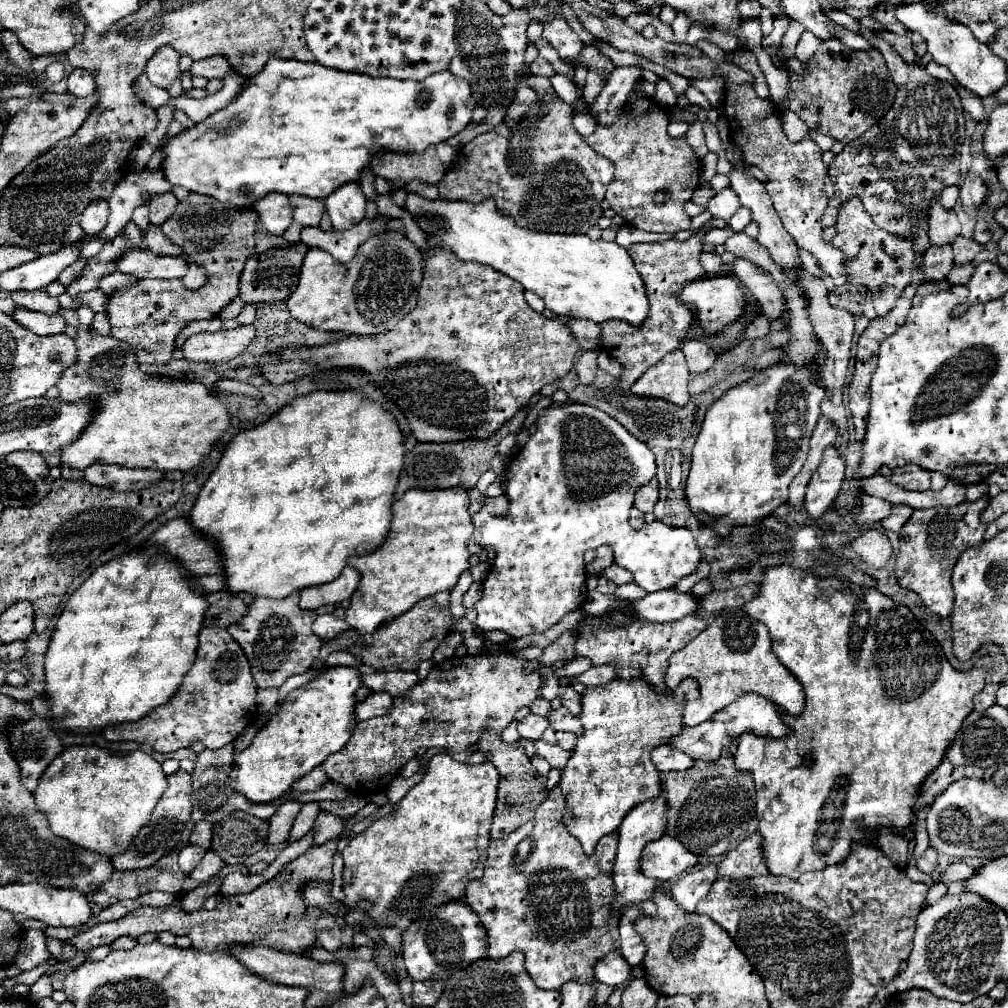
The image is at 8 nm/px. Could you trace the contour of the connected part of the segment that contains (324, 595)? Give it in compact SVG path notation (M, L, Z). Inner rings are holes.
M346 565L336 581L302 589L300 591L300 607L302 609L318 609L324 605L342 603L344 599L350 599L350 595L356 591L358 583L360 583L360 573Z

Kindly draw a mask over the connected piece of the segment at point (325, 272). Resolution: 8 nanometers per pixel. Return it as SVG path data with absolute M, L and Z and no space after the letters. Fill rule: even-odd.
M387 230L362 243L356 257L348 263L336 261L330 253L326 253L322 249L310 249L304 259L304 265L302 265L298 287L292 291L292 295L284 303L290 311L290 315L304 325L310 325L310 327L316 327L322 331L346 333L346 335L352 335L352 333L376 335L376 333L390 331L392 325L402 321L402 317L408 315L408 311L412 311L416 307L420 279L422 279L420 249L412 241L408 241L405 235Z

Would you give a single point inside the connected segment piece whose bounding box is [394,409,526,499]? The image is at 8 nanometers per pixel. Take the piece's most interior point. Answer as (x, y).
(443, 465)

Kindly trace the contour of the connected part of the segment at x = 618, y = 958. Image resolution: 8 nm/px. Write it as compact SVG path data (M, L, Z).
M612 951L596 963L594 977L596 977L596 981L606 983L606 985L622 985L622 983L630 981L632 967L626 963L626 959L620 955L620 951Z

